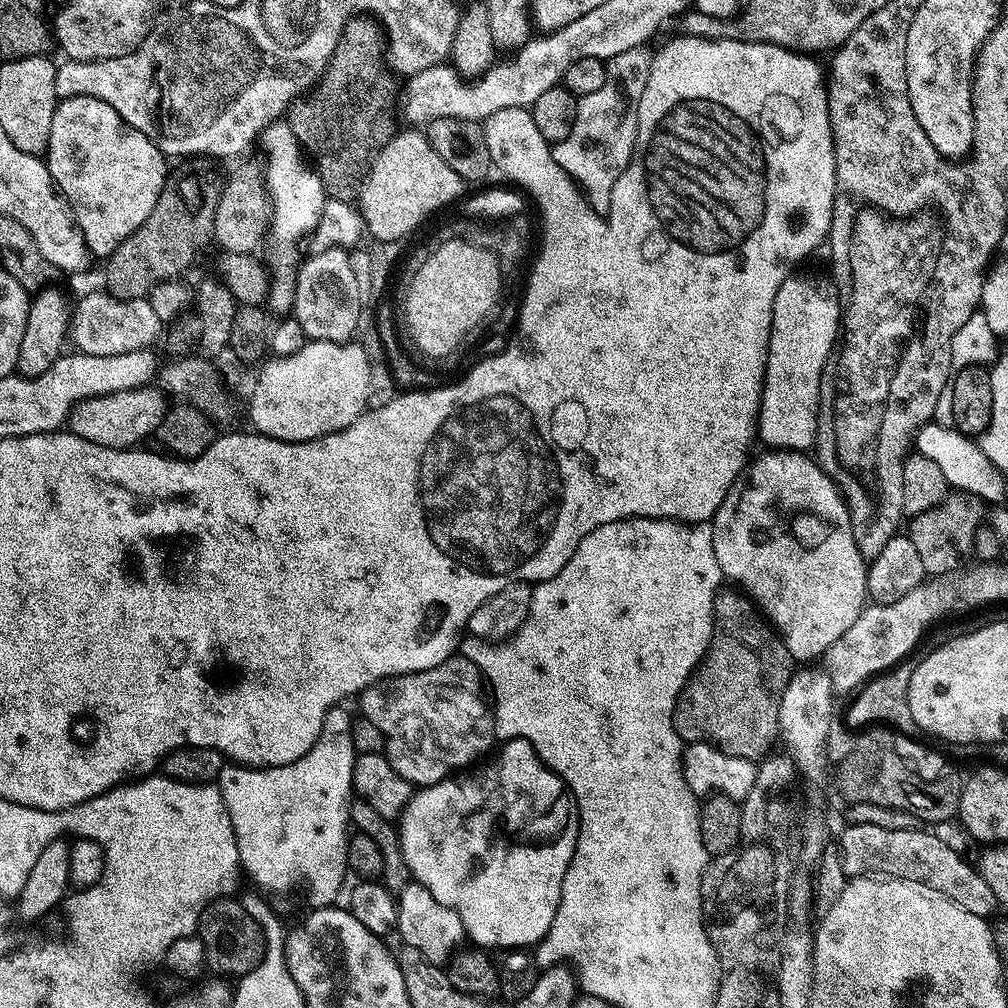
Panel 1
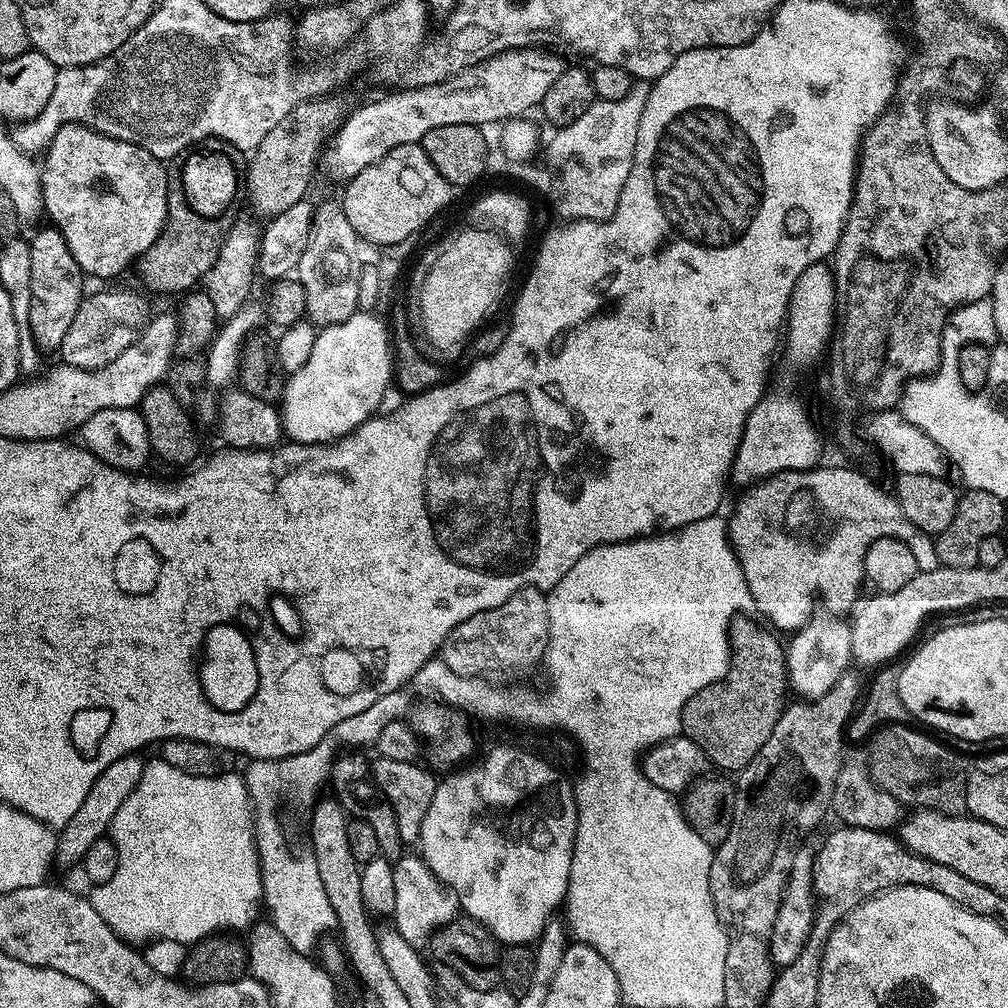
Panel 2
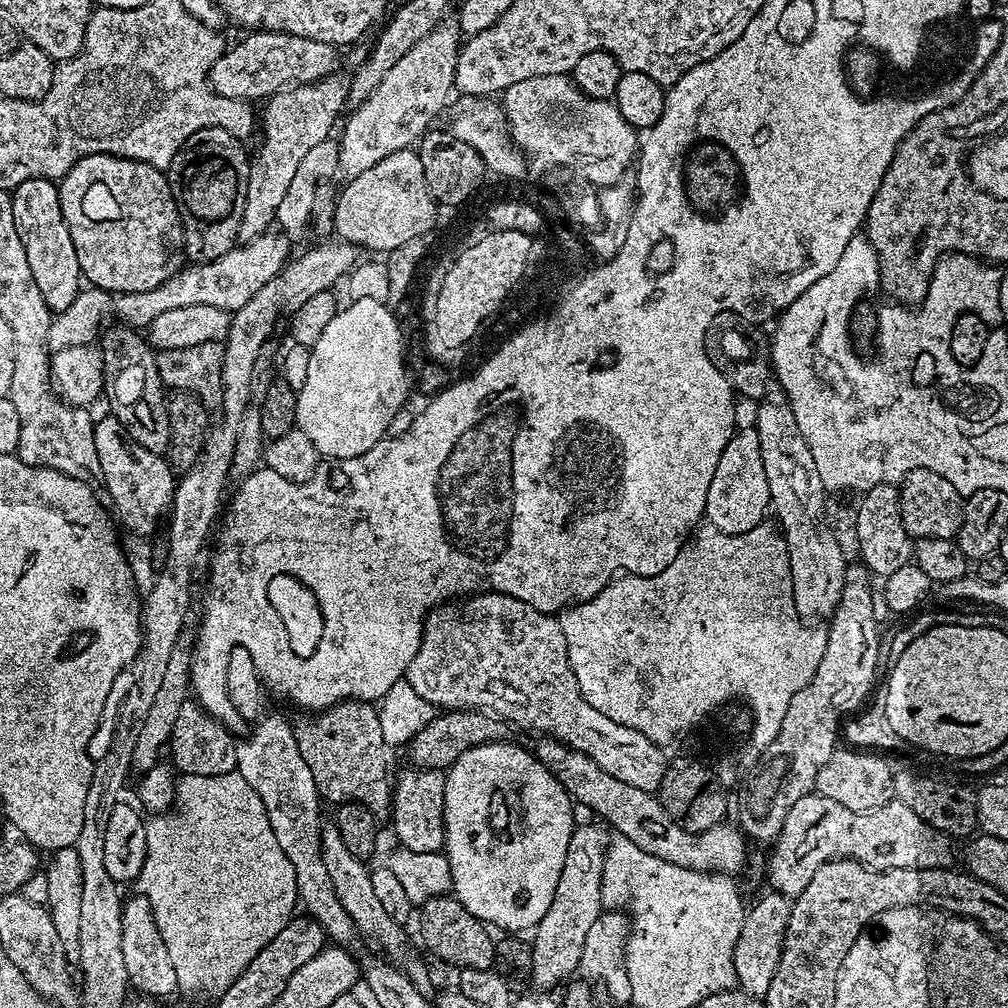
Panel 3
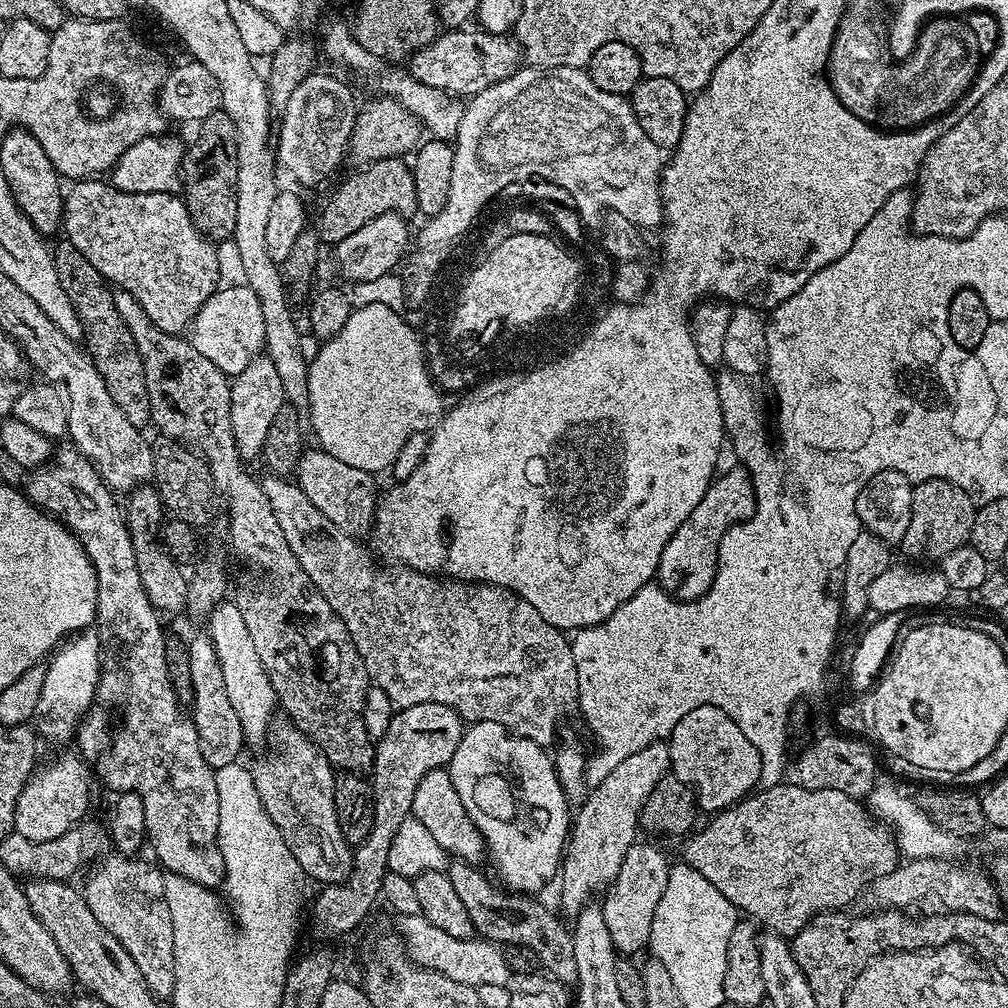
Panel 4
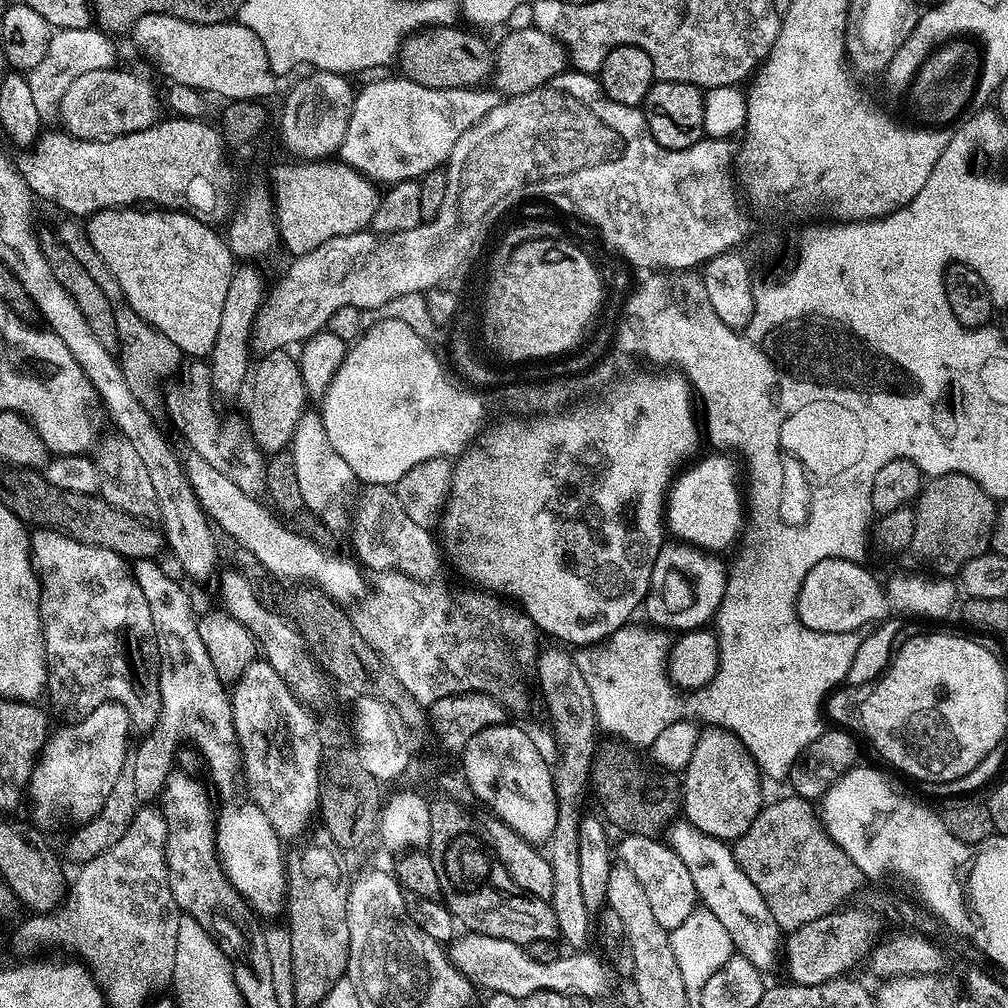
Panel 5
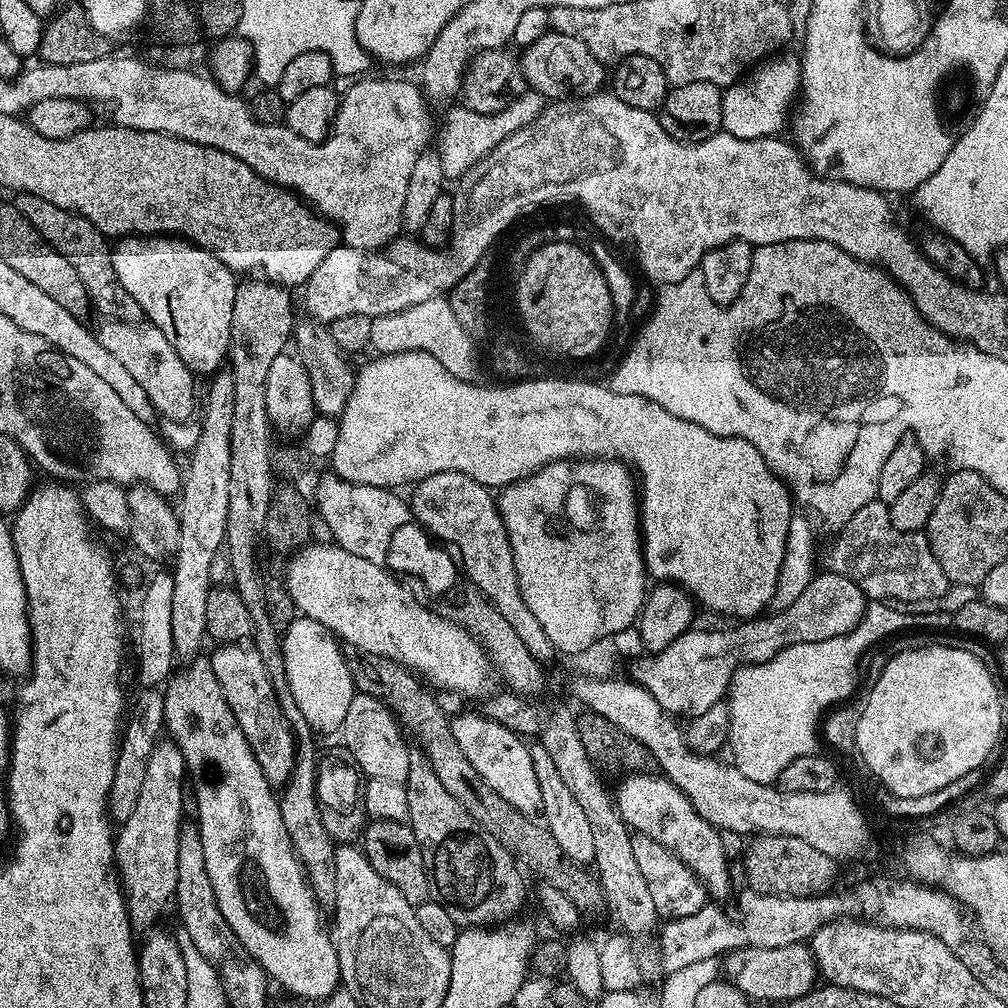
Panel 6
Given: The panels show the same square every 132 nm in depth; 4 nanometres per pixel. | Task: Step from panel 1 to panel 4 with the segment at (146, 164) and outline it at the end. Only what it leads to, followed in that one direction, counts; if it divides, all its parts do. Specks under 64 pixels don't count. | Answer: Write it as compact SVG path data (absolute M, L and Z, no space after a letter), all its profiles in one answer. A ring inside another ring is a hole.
M85 178L73 183L72 189L67 189L62 217L63 235L74 242L86 258L90 258L94 270L98 270L109 285L121 292L134 294L134 298L138 298L138 306L146 310L146 318L150 318L158 330L183 333L221 283L217 245L200 234L179 195L123 192L111 182L104 181L103 184L102 181L100 178Z

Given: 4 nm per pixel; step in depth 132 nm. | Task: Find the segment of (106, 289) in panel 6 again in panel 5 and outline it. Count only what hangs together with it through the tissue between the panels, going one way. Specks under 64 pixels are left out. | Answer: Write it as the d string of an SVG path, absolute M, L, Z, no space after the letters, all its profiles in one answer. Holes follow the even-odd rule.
M68 223L72 224L64 224L58 228L61 242L70 250L70 254L74 254L74 258L78 258L78 262L82 262L83 268L90 273L90 278L94 278L94 282L98 282L102 294L106 294L106 298L110 298L110 302L115 306L114 322L116 323L116 340L118 345L120 344L118 359L122 374L126 378L130 390L134 390L134 398L138 398L138 402L142 402L144 408L155 409L155 404L160 400L160 383L163 382L164 376L172 376L180 368L181 350L178 346L174 346L174 342L170 342L170 338L166 338L158 329L150 327L125 302L114 274L110 274L106 262L102 262L102 258L98 258L98 250L94 250L94 246L90 246L87 231L81 225L80 228L76 225L79 223Z

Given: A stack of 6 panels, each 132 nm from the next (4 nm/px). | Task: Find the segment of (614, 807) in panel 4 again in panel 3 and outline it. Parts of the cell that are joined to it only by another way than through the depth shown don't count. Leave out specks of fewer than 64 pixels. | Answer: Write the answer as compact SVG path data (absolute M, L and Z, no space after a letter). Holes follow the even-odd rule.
M592 822L581 824L573 831L570 846L566 850L566 862L562 862L562 874L554 889L554 902L550 902L550 910L546 910L546 914L536 925L536 937L531 937L530 984L533 989L552 990L550 988L555 984L563 985L579 969L586 934L602 915L602 870L606 855L606 836L594 825Z

